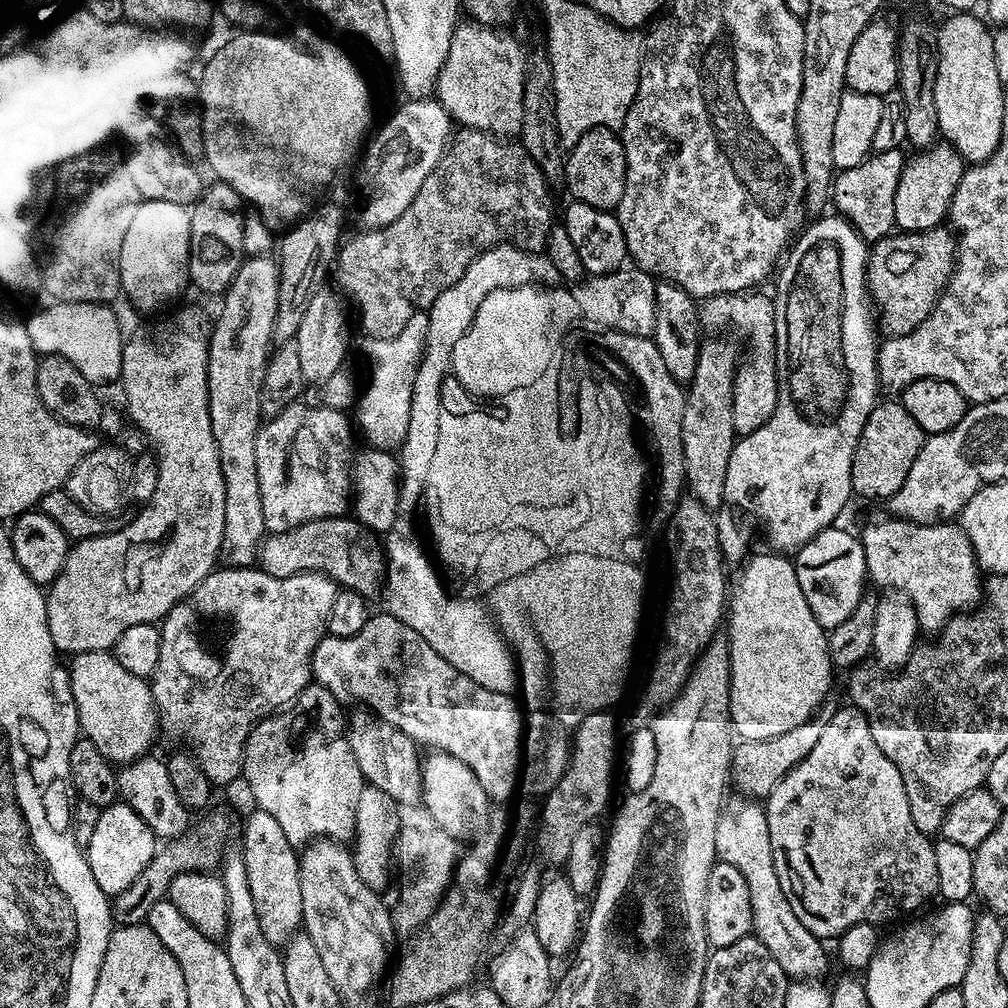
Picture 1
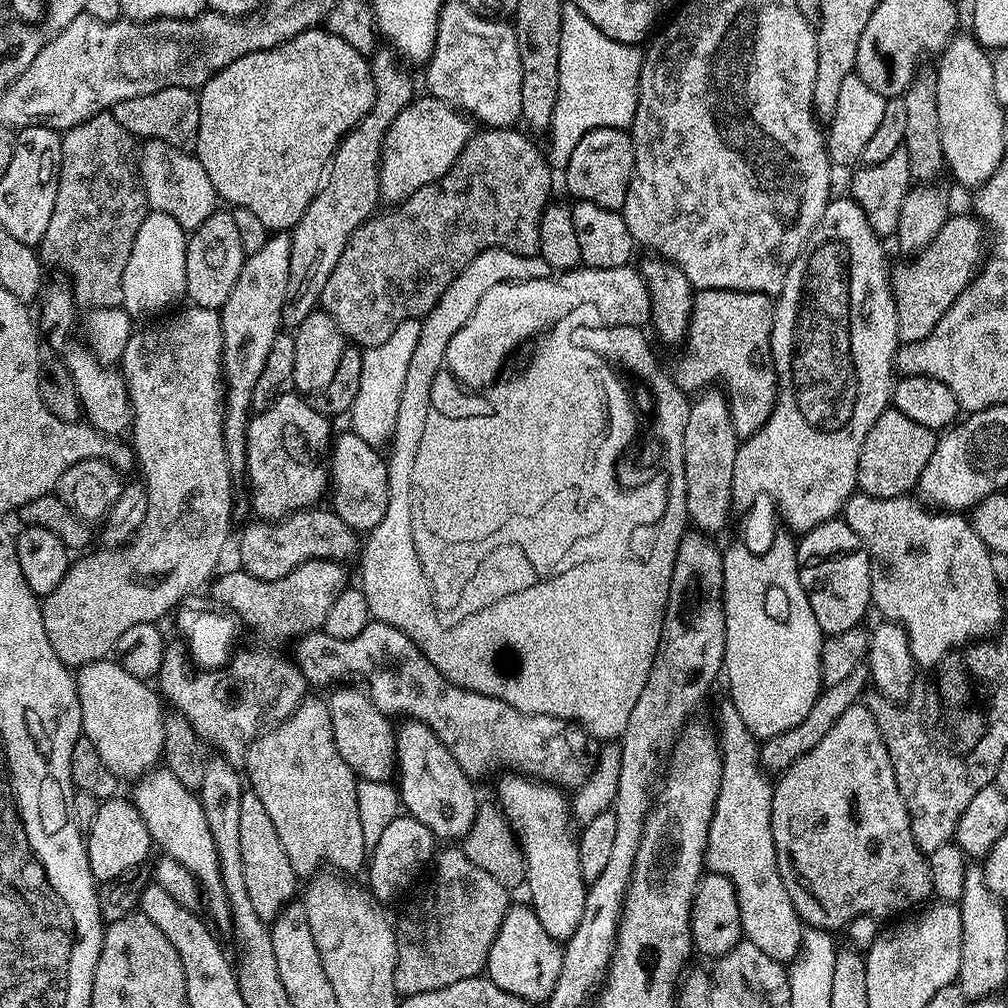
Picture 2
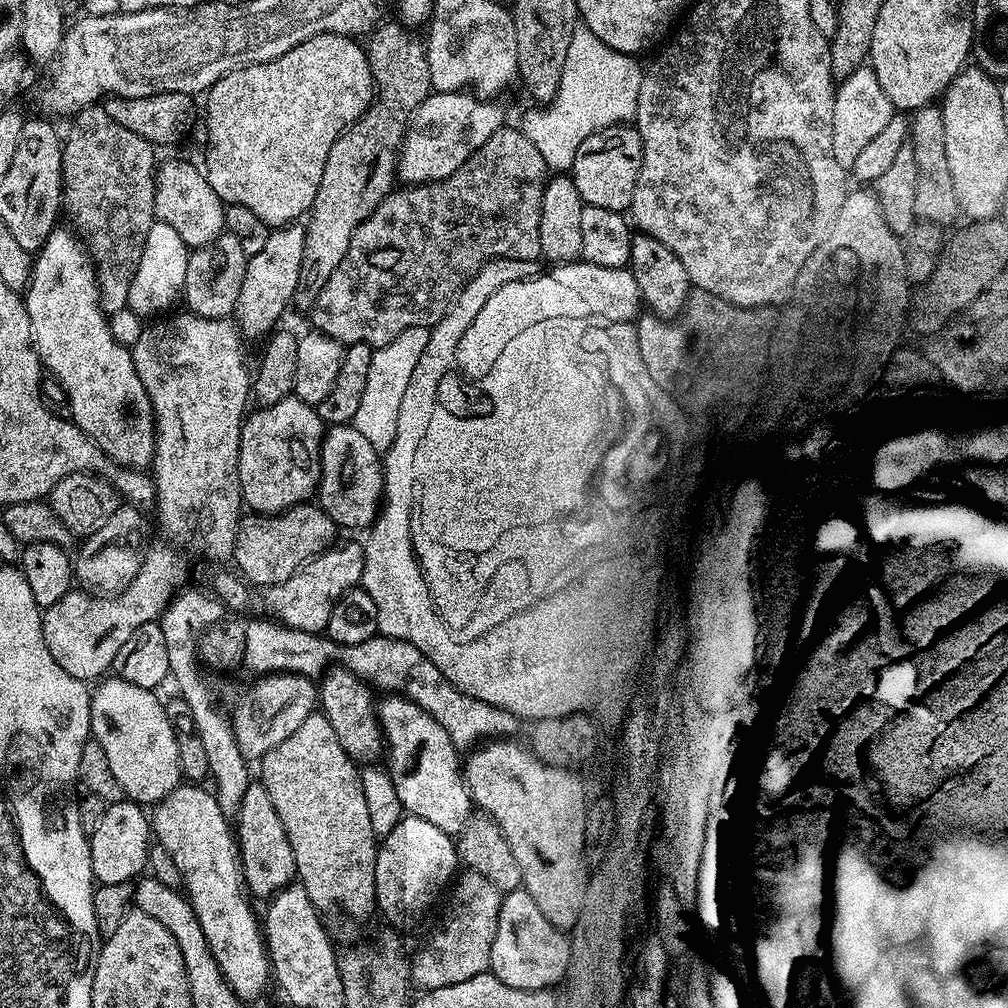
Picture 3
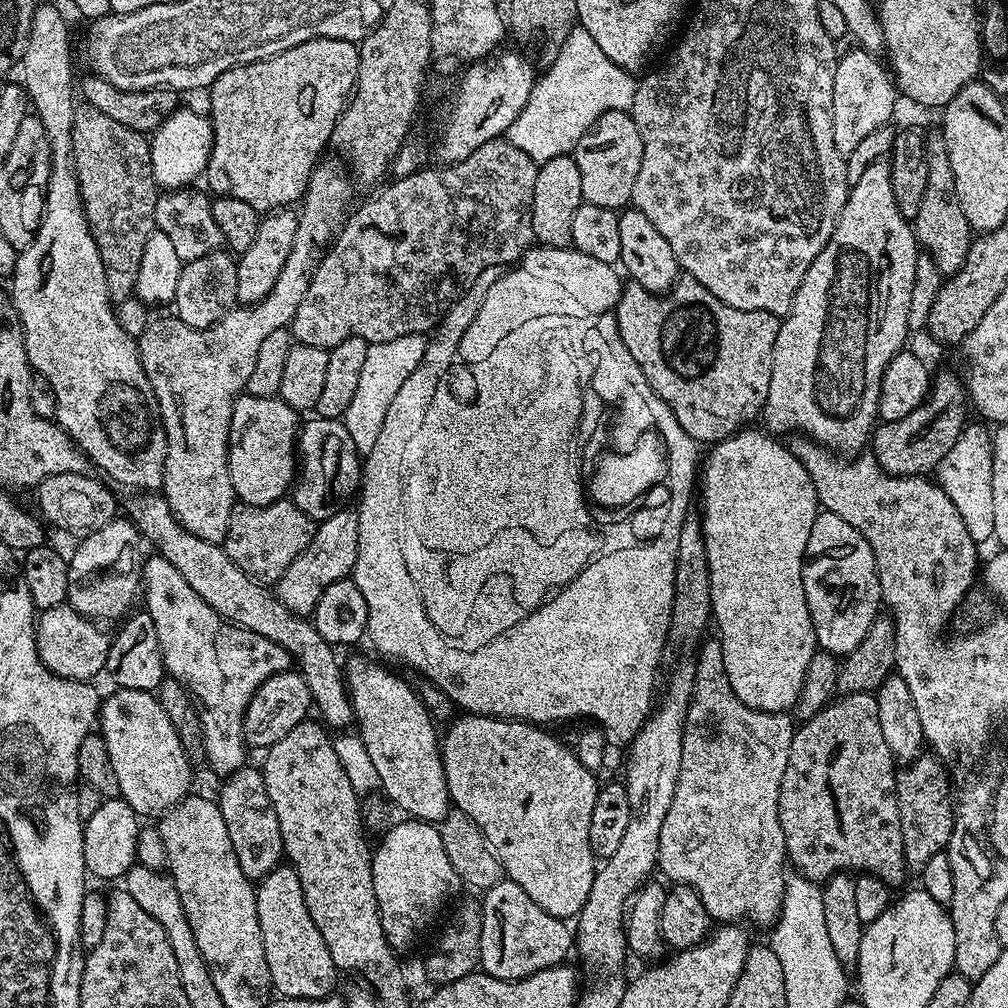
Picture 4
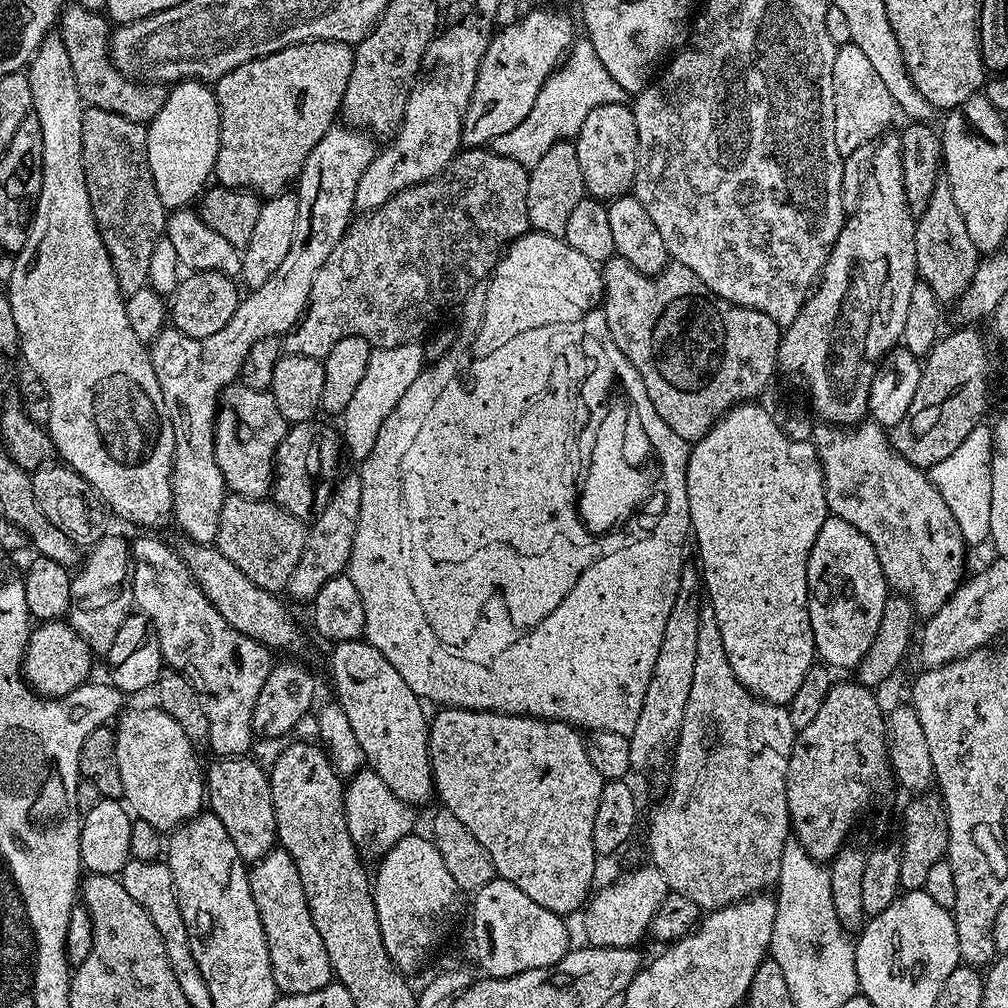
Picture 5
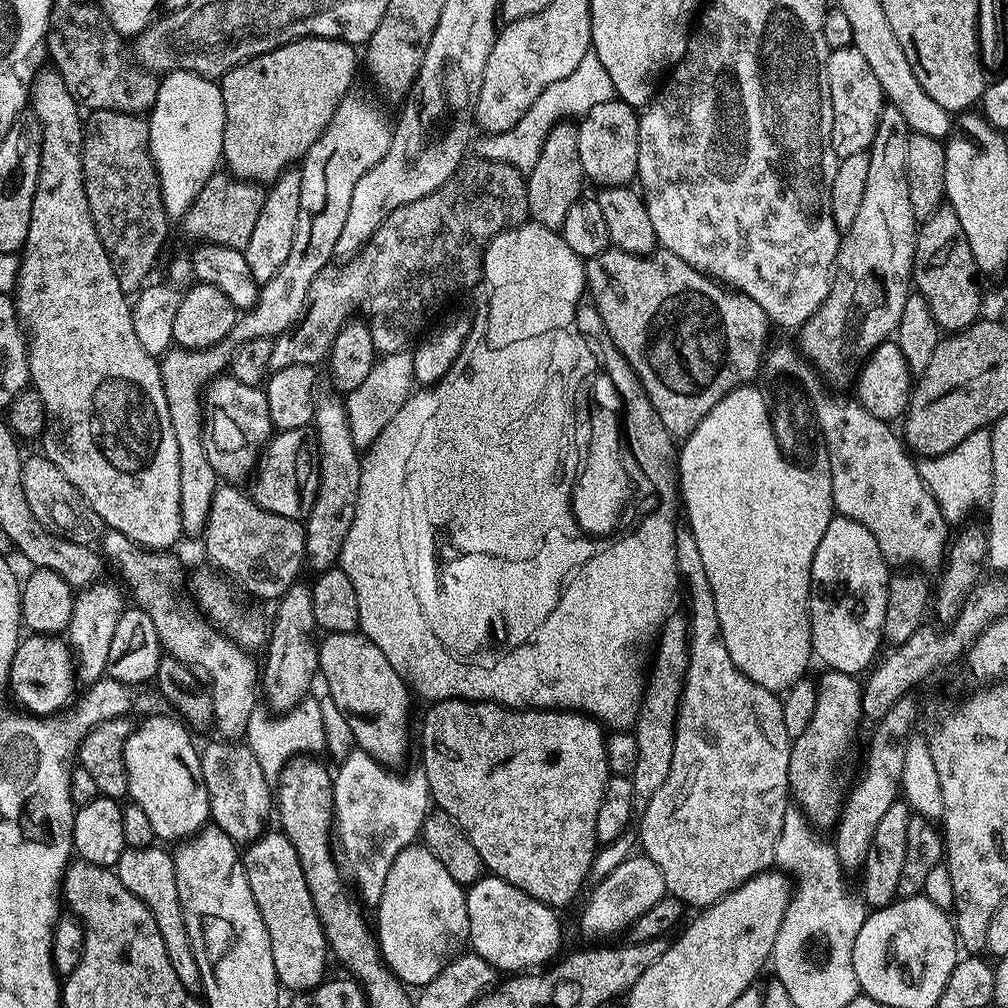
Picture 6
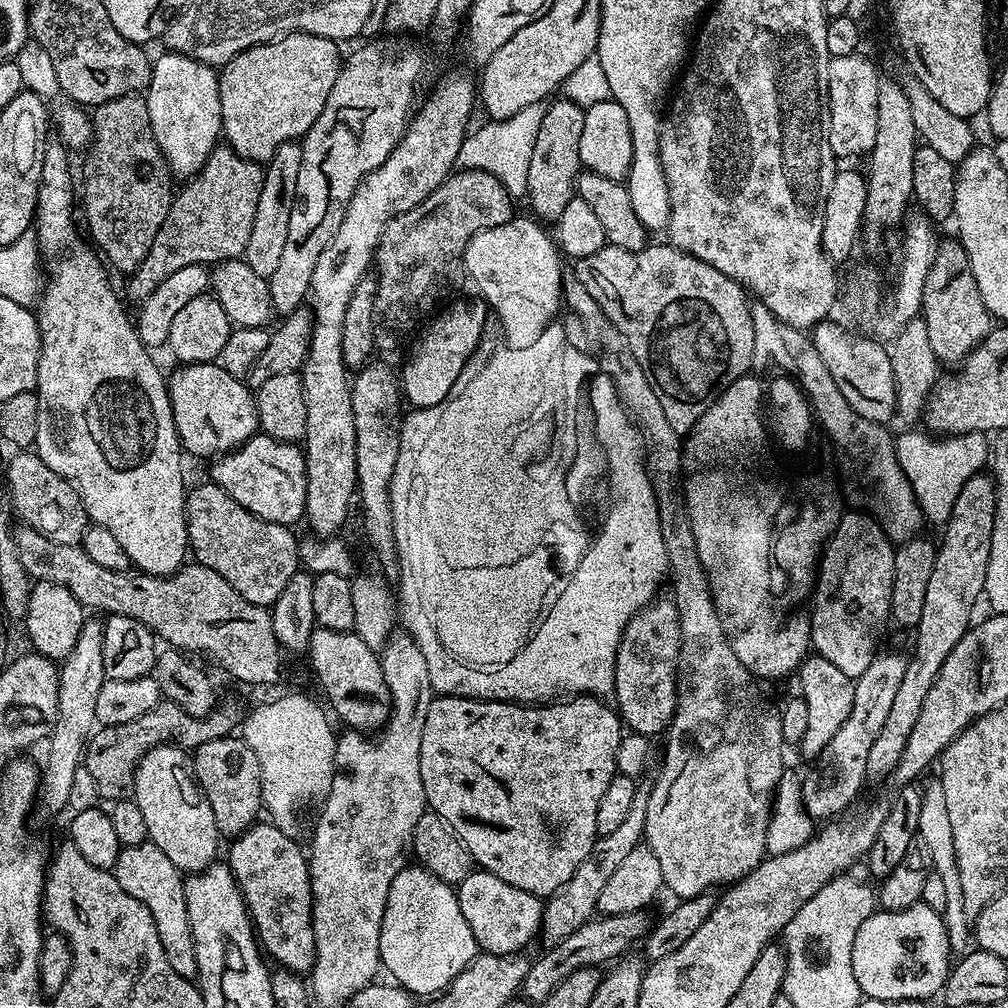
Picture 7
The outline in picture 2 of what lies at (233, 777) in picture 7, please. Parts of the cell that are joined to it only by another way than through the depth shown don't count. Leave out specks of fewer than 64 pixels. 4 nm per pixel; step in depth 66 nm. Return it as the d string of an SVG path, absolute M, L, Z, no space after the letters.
M251 790L242 794L238 838L242 842L242 875L246 877L246 890L250 893L254 914L271 922L285 904L293 903L295 896L292 895L296 892L298 877L290 858L286 858L286 850L282 850L278 830L274 830L274 822L270 822L270 814L266 814L266 806L262 806L262 798L258 798L258 794Z

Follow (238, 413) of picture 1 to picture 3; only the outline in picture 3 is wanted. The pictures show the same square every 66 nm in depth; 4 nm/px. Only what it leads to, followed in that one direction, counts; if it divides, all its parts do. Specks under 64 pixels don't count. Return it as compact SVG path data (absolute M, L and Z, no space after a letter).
M293 222L283 228L271 229L262 250L247 257L234 311L234 323L240 329L241 337L263 337L277 327L276 319L283 314L288 299L293 299L302 279L300 258L303 259L305 252L303 227Z

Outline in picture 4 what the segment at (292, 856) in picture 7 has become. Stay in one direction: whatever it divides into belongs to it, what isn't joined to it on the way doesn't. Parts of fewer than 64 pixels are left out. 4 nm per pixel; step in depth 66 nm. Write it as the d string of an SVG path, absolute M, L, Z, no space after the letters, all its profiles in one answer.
M284 862L280 867L266 874L255 885L256 909L258 910L258 926L262 930L262 946L266 950L266 966L268 978L273 989L276 988L281 997L290 1000L323 1000L333 995L338 970L330 958L330 950L326 950L326 942L322 942L322 934L318 934L318 926L314 926L314 918L310 918L310 910L306 906L306 898L302 894L302 882L298 882L298 874L292 865Z

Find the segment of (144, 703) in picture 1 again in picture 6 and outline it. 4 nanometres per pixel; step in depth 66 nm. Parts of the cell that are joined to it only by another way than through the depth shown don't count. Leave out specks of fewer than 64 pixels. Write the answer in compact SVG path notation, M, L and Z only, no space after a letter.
M152 716L137 723L124 747L124 765L128 796L146 814L155 839L184 842L209 823L210 802L202 778L200 752L192 745L193 733L179 719L171 719Z

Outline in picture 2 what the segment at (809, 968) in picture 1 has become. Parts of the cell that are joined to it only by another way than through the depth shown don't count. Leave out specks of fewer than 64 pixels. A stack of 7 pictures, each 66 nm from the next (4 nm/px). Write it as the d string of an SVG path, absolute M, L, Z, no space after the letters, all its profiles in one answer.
M724 698L720 704L720 713L717 714L716 720L720 723L718 727L718 743L720 745L720 755L722 756L722 778L720 779L720 793L716 799L716 808L712 812L712 821L708 827L708 850L706 853L706 864L709 869L718 874L722 874L726 878L730 878L730 882L736 888L736 897L740 903L740 917L742 918L742 928L744 930L743 939L749 940L754 946L758 946L758 950L762 950L762 954L770 954L770 958L781 962L791 962L800 954L800 949L804 943L805 929L802 927L800 916L796 912L794 902L790 898L790 894L786 890L786 886L780 877L780 867L776 861L776 847L774 846L774 838L772 837L772 790L773 781L770 779L769 773L765 771L760 762L761 745L758 743L757 737L746 726L746 722L742 722L742 718L738 714L738 710L733 706L731 699Z

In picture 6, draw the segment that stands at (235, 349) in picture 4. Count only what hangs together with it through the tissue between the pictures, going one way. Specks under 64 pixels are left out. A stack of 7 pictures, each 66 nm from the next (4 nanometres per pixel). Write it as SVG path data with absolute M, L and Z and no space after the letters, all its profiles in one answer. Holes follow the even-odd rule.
M348 94L341 100L340 105L334 110L330 122L322 130L322 134L310 146L310 150L304 155L299 165L300 173L300 205L298 206L298 222L294 226L294 238L290 242L290 254L286 262L278 266L278 270L270 279L260 284L260 297L256 305L247 309L237 319L236 325L232 327L230 340L233 345L245 344L259 336L275 338L282 332L289 331L292 325L304 315L304 309L308 303L308 291L310 282L322 271L329 267L333 259L338 234L342 234L342 226L346 222L346 210L350 210L350 194L354 194L354 182L374 166L390 150L392 145L392 130L394 124L384 112L379 112L372 104L367 104L360 96ZM221 342L209 348L173 347L159 361L162 386L166 390L166 402L170 406L170 418L174 434L178 438L178 470L180 471L180 509L182 526L187 535L199 537L204 531L212 499L218 487L218 477L206 458L204 449L204 409L202 389L208 381L216 379L229 367L234 348L231 343Z

